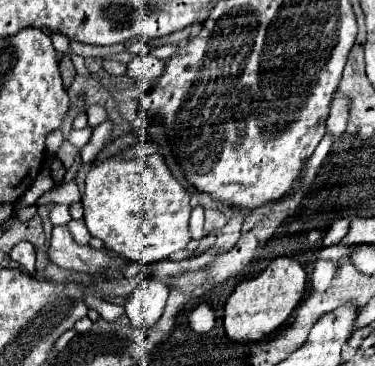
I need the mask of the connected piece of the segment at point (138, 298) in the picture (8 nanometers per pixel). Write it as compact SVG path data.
M146 280L137 286L124 304L132 328L142 328L142 332L148 332L148 328L160 320L168 294L170 288L160 280Z

